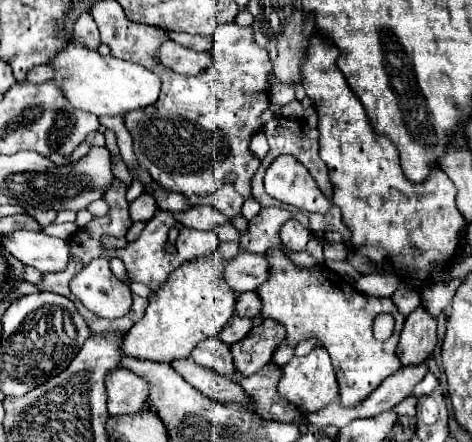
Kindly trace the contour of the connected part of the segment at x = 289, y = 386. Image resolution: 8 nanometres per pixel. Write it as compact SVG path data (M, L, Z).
M314 348L308 356L304 358L292 358L284 368L282 368L282 380L278 382L278 390L284 398L288 398L292 404L306 412L316 412L328 406L338 398L338 382L334 376L334 368L330 364L330 356L324 348Z

